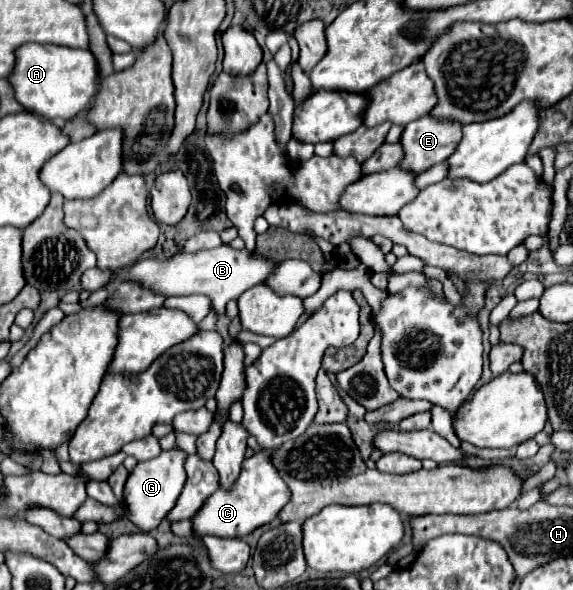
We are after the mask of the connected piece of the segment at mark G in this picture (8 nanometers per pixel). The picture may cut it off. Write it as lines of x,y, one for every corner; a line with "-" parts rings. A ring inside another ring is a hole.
164,450
158,458
152,458
150,462
138,462
136,468
130,472
126,488
124,488
124,510
130,522
134,522
140,530
150,532
158,528
158,524
168,516
168,512
174,508
184,482
186,482
186,472
184,472
184,460
186,452
182,450

